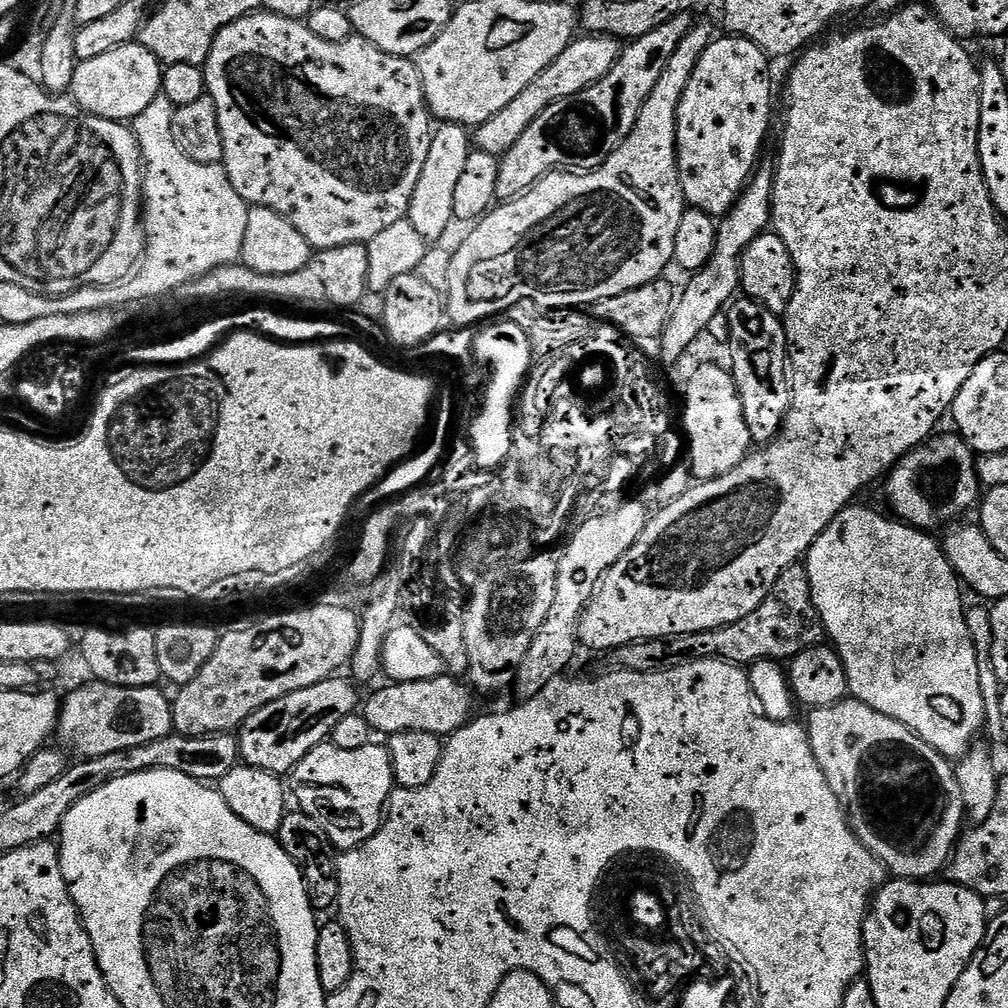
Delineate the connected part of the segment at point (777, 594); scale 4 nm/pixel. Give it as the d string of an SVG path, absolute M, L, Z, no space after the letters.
M803 563L790 565L774 582L766 598L746 618L726 625L694 634L667 636L664 640L639 640L619 649L619 667L630 672L654 672L662 668L673 668L687 664L689 660L728 660L731 664L749 666L756 660L791 661L792 657L807 648L823 645L826 633L820 623L820 615L812 601L808 585L808 573Z

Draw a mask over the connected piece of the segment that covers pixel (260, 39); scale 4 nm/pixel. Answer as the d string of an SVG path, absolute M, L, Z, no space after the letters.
M257 10L251 16L230 22L216 35L208 61L202 67L208 83L207 95L212 97L218 110L224 169L230 178L230 186L238 190L240 199L249 206L269 208L282 214L282 218L289 220L294 230L298 230L298 234L302 234L302 238L306 238L314 250L351 244L367 245L369 240L378 238L382 230L387 230L389 226L394 226L394 222L407 217L414 186L418 186L422 166L426 166L426 154L430 154L434 131L434 117L428 110L420 72L409 57L386 54L366 38L355 34L346 42L326 42L318 38L318 34L314 34L314 30L310 30L304 20L291 20L267 10Z

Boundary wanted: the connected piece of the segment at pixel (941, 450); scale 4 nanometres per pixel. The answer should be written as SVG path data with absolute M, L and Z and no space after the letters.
M958 434L940 435L933 435L919 448L912 449L886 476L886 481L888 480L888 504L893 508L891 511L903 523L921 530L936 530L932 528L944 527L947 529L949 526L955 525L959 521L956 520L959 516L966 515L971 508L973 511L982 499L982 485L976 468L977 453L973 452L970 445Z

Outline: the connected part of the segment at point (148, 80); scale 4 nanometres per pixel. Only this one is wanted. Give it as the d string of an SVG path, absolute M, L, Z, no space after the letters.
M139 42L123 44L114 50L109 50L106 54L101 54L98 58L81 60L74 70L74 82L70 89L70 95L85 112L91 116L100 116L104 120L119 120L121 122L131 122L135 120L154 98L161 95L160 77L162 75L162 61L150 50L146 50Z

